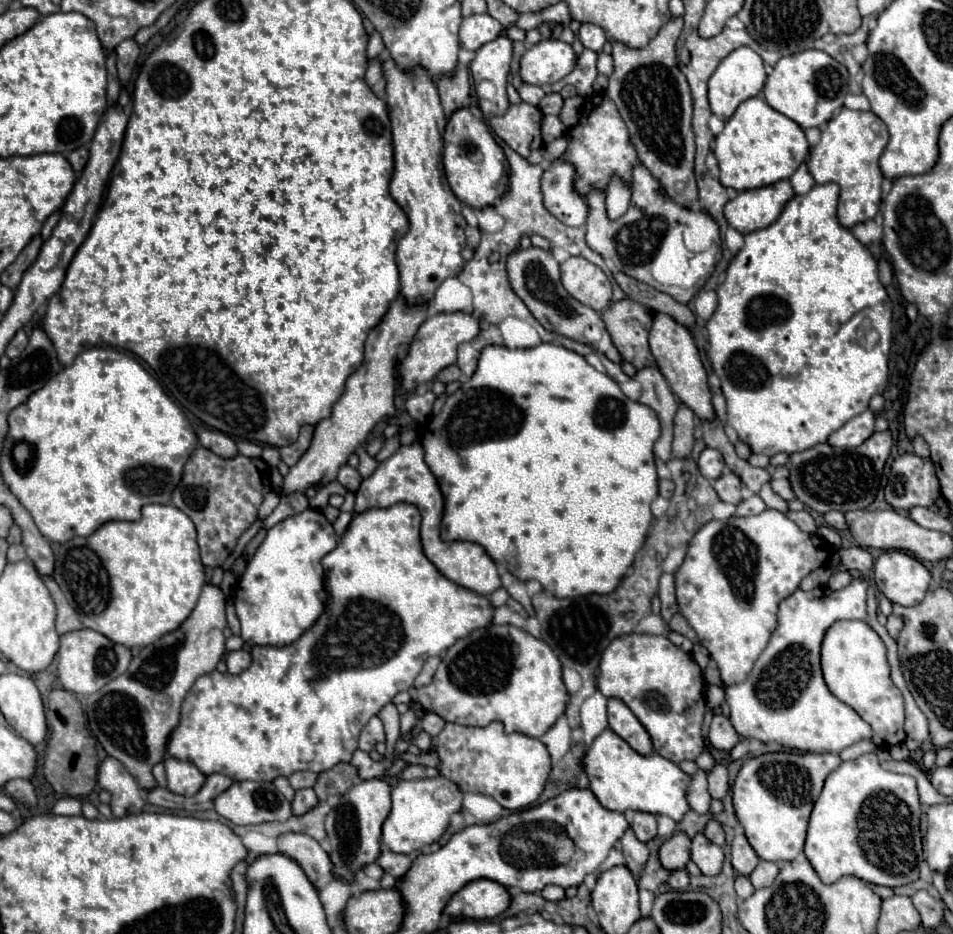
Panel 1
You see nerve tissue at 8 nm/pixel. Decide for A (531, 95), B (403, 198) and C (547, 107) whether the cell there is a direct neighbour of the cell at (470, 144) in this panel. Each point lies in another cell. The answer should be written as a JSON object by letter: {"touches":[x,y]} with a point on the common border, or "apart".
{"A":"apart","B":{"touches":[443,167]},"C":"apart"}

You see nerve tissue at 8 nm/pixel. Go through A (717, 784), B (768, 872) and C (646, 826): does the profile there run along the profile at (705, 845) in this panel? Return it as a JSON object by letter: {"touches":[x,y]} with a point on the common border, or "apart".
{"A":"apart","B":"apart","C":"apart"}

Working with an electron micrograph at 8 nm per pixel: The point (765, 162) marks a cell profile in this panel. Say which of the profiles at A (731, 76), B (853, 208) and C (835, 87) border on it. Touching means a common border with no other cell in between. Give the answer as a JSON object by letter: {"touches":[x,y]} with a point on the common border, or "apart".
{"A":{"touches":[740,103]},"B":{"touches":[808,154]},"C":{"touches":[783,114]}}

